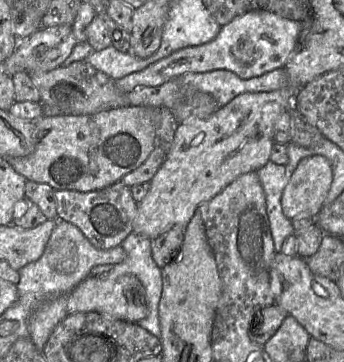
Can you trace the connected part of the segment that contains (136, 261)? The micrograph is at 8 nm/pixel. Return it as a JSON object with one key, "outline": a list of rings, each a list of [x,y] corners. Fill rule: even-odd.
{"outline":[[[131,232],[121,246],[126,252],[126,258],[119,264],[113,265],[108,272],[109,278],[125,274],[135,275],[145,288],[148,302],[148,315],[137,322],[152,335],[160,338],[159,303],[162,295],[161,269],[151,256],[151,239]]]}

